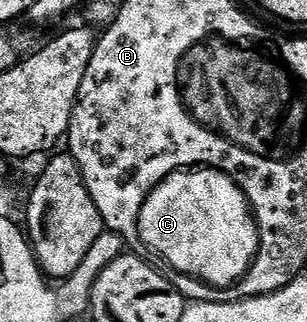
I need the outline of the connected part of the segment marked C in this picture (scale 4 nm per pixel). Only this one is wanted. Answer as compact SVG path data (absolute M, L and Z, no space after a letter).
M181 165L165 171L165 175L159 177L143 195L143 201L135 215L135 231L139 239L139 258L157 265L157 272L163 277L175 273L191 283L197 283L203 289L213 291L215 295L221 293L237 295L237 289L243 287L243 283L253 271L249 257L255 245L255 231L251 227L239 191L219 175L193 173L191 167L181 167Z

